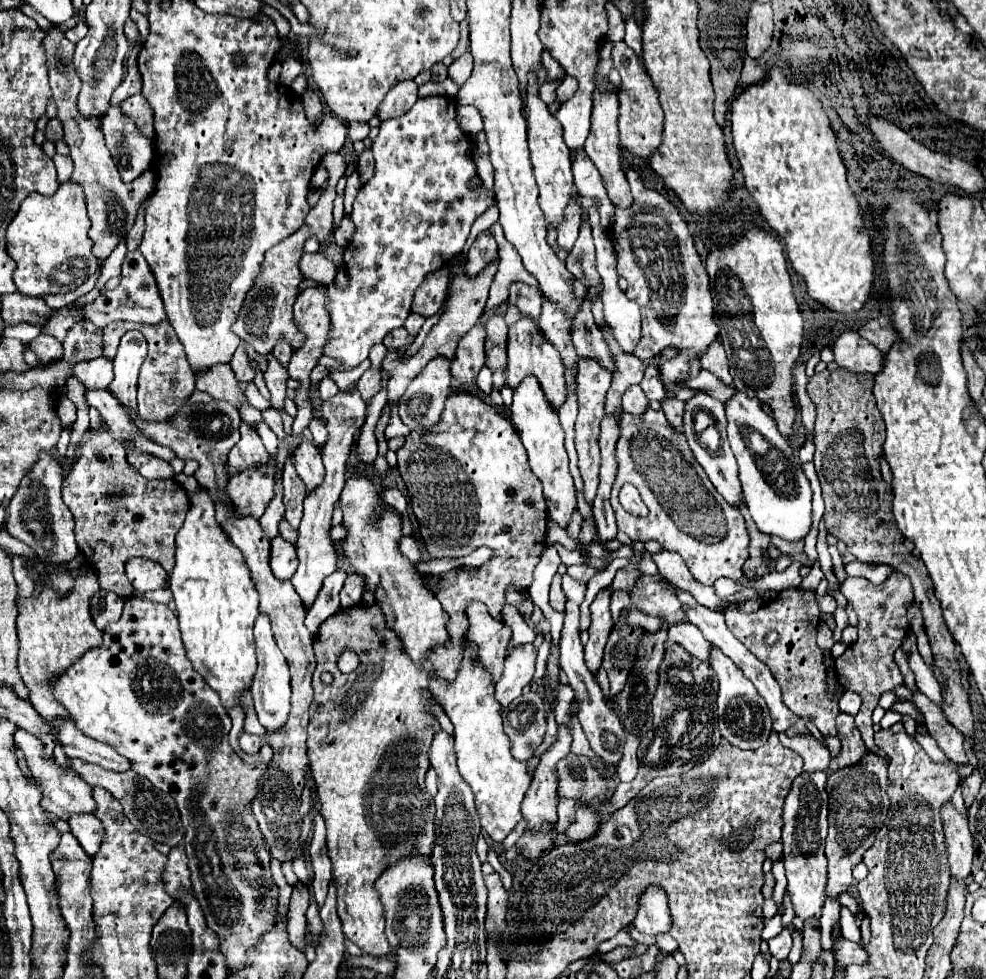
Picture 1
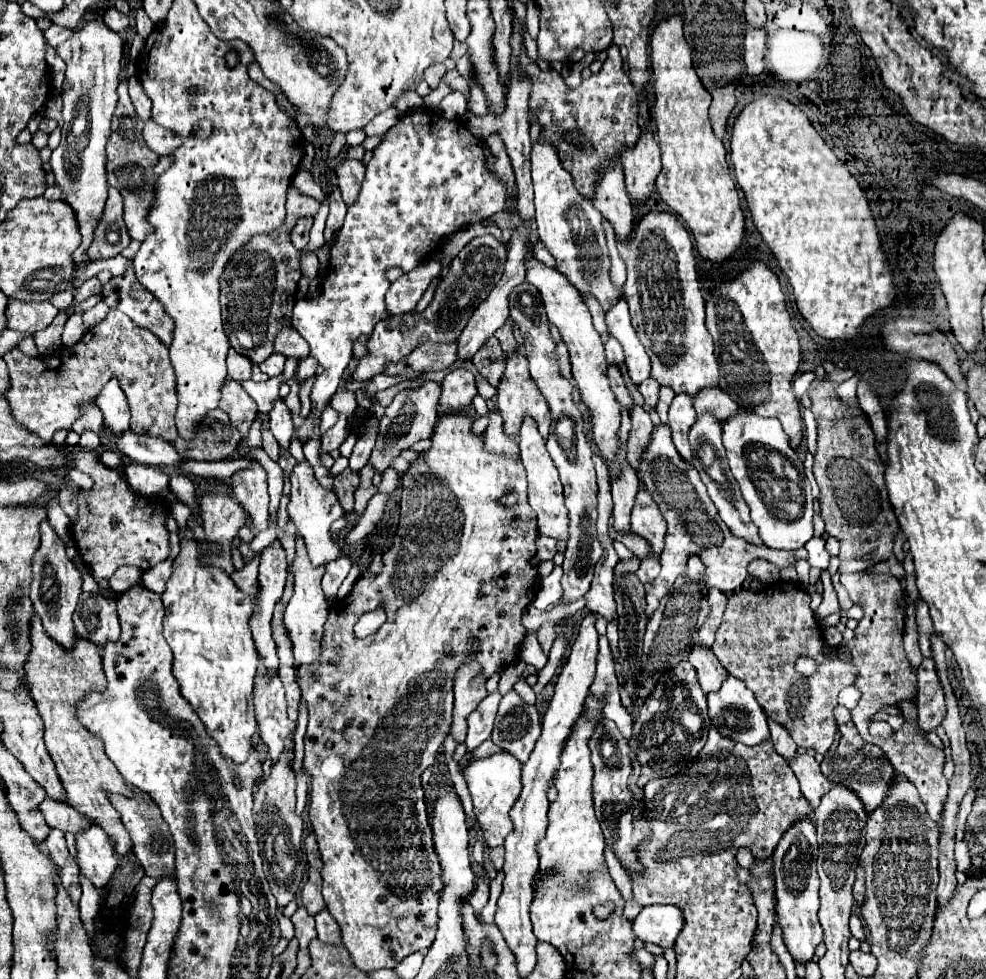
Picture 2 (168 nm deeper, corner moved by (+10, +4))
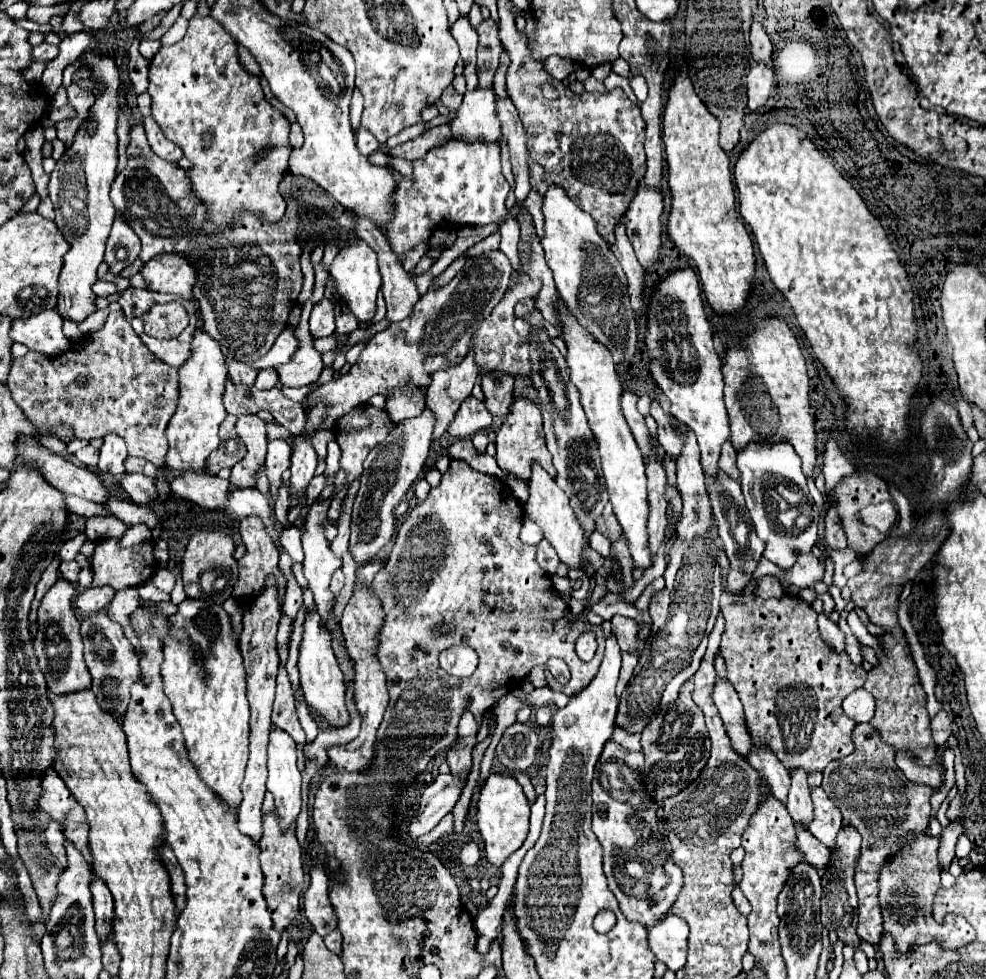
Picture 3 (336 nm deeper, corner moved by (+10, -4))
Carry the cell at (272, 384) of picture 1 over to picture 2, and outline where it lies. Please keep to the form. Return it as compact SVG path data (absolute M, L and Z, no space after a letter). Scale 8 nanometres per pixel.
M276 399L274 405L272 405L272 411L268 415L270 415L270 431L272 431L272 435L276 437L280 447L288 449L288 445L292 441L292 429L294 429L288 407L284 405L282 399Z

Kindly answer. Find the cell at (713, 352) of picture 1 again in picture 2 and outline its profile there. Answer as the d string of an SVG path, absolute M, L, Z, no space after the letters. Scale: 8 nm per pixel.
M720 385L704 387L692 399L694 399L694 409L698 413L710 409L720 419L720 423L724 423L730 413L738 411L738 405L720 389Z

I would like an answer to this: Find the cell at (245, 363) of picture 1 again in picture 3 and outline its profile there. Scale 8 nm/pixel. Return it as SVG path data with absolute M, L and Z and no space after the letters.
M228 361L228 375L230 375L230 379L238 385L238 383L242 383L242 385L254 385L254 381L256 381L256 375L258 375L258 371L256 369L252 369L250 365L246 365L246 363L240 363L240 361Z

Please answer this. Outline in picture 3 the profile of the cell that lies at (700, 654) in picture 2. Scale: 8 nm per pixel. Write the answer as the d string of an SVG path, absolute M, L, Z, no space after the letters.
M718 681L712 693L712 699L720 711L720 717L724 721L726 733L732 741L734 751L738 751L738 755L742 755L746 759L746 755L750 753L750 733L748 727L744 723L744 711L742 711L742 703L738 699L738 693L734 691L732 683L726 681Z

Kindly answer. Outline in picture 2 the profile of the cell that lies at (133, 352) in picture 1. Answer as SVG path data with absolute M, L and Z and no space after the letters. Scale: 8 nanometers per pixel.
M110 379L106 383L106 387L102 387L102 391L98 393L96 405L100 407L100 411L104 415L104 425L110 427L110 431L122 433L128 429L130 409L126 405L126 395L120 389L118 379Z

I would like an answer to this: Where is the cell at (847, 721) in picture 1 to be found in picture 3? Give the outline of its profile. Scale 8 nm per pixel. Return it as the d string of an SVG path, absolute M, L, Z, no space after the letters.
M858 723L854 729L854 745L856 751L830 767L824 769L822 789L836 803L842 813L844 827L852 827L862 835L862 847L858 855L858 863L854 869L854 885L858 891L858 935L870 945L878 945L882 937L882 907L878 903L878 871L894 851L898 851L898 843L902 839L910 839L914 835L922 835L928 831L930 823L930 795L932 789L928 785L910 783L904 773L894 763L894 747L884 743L876 729L868 723Z

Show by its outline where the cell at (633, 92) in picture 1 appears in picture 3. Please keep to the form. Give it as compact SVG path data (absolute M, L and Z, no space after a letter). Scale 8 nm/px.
M640 185L624 217L626 233L630 235L634 253L644 269L652 269L652 265L660 259L662 211L664 211L662 193Z

